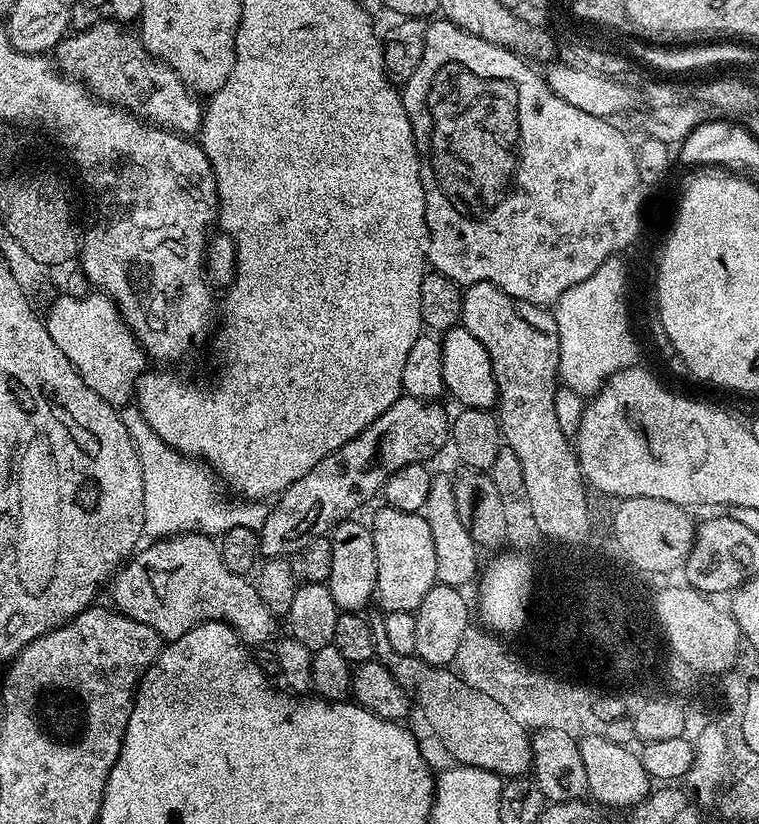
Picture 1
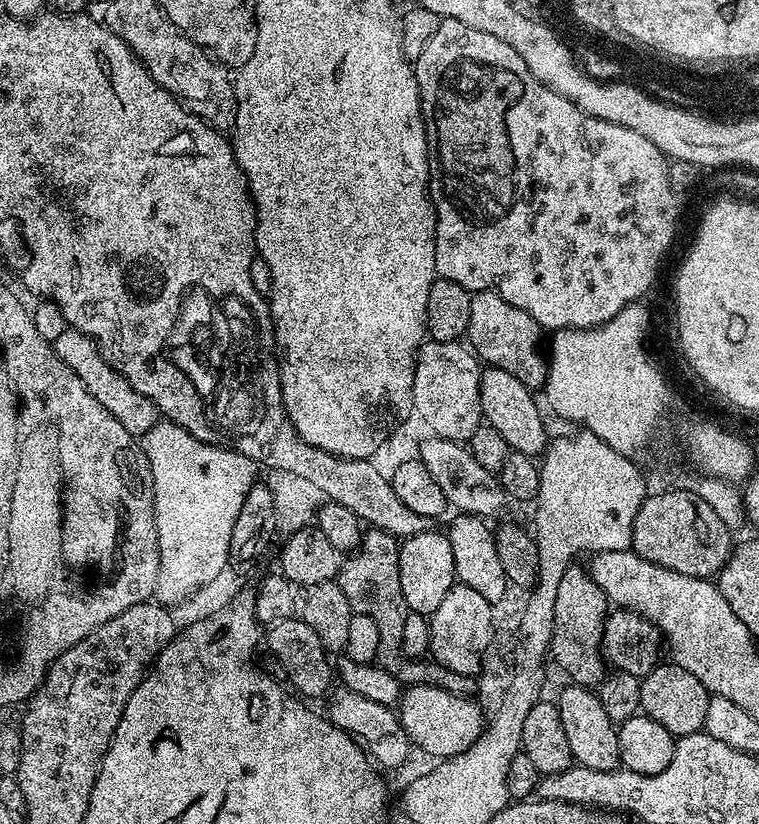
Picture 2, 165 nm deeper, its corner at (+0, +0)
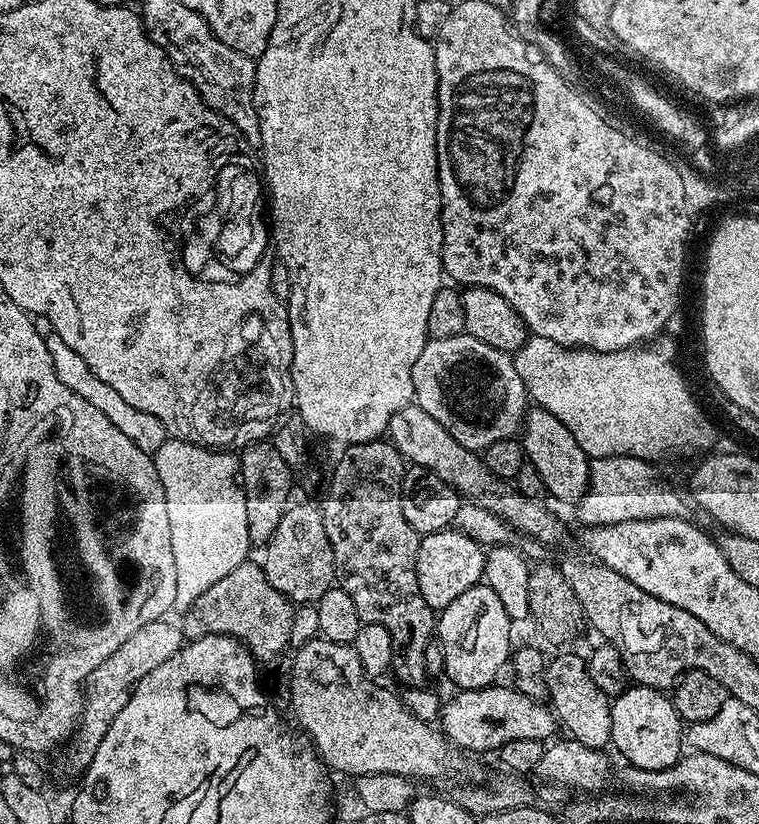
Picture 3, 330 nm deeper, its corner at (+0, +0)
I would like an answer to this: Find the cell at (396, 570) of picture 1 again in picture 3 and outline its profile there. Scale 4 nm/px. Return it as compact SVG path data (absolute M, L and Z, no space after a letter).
M455 530L421 536L414 573L415 591L419 592L426 606L434 610L443 610L450 606L450 602L454 602L454 598L458 598L458 594L466 594L466 590L483 581L485 555L485 545Z

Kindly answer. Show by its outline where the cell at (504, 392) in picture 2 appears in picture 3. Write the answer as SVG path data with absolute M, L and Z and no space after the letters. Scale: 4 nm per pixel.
M539 406L529 407L522 425L522 443L527 463L542 474L545 493L556 500L565 500L569 506L575 505L584 497L588 489L588 466L590 457L574 442L574 434L554 418L544 408Z

